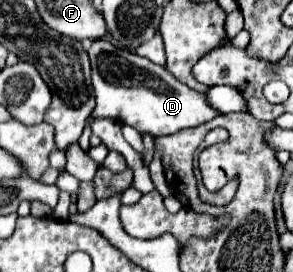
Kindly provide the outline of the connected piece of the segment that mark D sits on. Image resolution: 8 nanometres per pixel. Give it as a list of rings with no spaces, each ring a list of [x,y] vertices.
[[[94,40],[88,56],[96,94],[94,118],[112,118],[122,124],[130,124],[140,134],[158,138],[190,128],[190,120],[212,120],[220,116],[220,112],[208,104],[204,94],[188,88],[180,80],[174,80],[164,66],[158,66],[148,58],[136,56],[128,50],[116,50],[116,46],[106,40]]]

